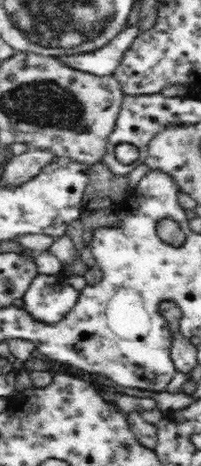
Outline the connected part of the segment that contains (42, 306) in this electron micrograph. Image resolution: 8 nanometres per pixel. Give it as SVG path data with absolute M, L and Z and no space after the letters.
M40 275L32 281L22 298L24 309L36 321L54 325L74 307L79 292L72 288L63 275Z

